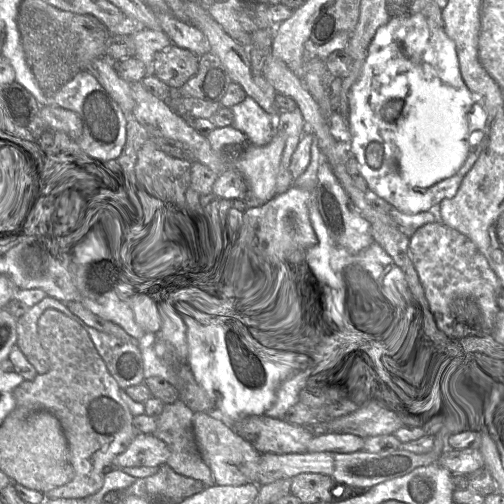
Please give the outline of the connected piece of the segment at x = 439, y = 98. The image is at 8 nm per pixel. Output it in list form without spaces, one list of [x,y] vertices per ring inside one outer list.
[[[421,14],[391,17],[381,26],[372,39],[361,73],[352,85],[349,93],[348,124],[351,131],[349,153],[361,166],[361,173],[367,182],[368,190],[383,198],[399,210],[416,214],[428,210],[436,210],[444,199],[453,198],[465,176],[475,165],[483,143],[483,129],[473,128],[473,111],[476,119],[485,121],[484,109],[480,107],[480,98],[471,92],[462,79],[459,61],[454,42],[446,34],[444,27],[436,26]]]

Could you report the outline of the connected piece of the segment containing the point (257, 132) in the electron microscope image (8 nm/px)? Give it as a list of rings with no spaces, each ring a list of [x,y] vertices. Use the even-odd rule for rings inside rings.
[[[246,96],[244,101],[231,107],[233,112],[232,126],[243,132],[250,143],[256,146],[268,144],[275,133],[275,118],[266,112],[253,98]]]

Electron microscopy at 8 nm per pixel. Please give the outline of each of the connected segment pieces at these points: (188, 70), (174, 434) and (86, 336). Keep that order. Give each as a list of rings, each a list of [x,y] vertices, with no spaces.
[[[173,44],[153,58],[153,75],[172,90],[177,90],[198,71],[199,57]]]
[[[179,399],[171,404],[166,404],[157,417],[157,428],[153,435],[162,440],[169,448],[170,456],[165,465],[181,475],[199,480],[209,487],[216,483],[211,469],[204,462],[196,444],[192,423],[193,414],[194,412]]]
[[[49,296],[18,319],[17,334],[17,345],[35,368],[37,376],[14,389],[16,408],[27,412],[47,411],[58,419],[68,443],[69,462],[74,469],[70,482],[48,491],[45,496],[47,499],[89,497],[99,491],[105,473],[113,468],[114,459],[137,435],[133,427],[134,416],[121,398],[120,391],[144,382],[141,349],[137,343],[124,342],[88,326],[63,302]]]

